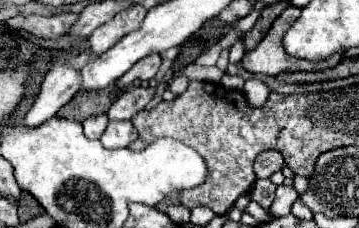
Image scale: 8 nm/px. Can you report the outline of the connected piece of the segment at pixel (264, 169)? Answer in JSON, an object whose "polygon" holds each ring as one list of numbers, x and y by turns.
{"polygon":[[276,150,264,151,254,160,254,174,258,178,268,178,272,172,280,170,282,164,284,164,284,158,280,152]]}

